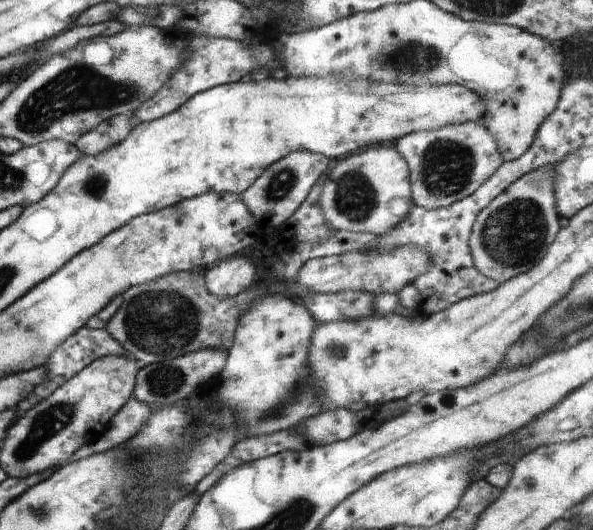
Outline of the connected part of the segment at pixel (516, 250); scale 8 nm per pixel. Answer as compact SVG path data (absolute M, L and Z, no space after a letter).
M555 165L523 175L476 216L469 246L473 265L482 275L501 284L527 272L546 255L561 230L561 216L556 207Z

